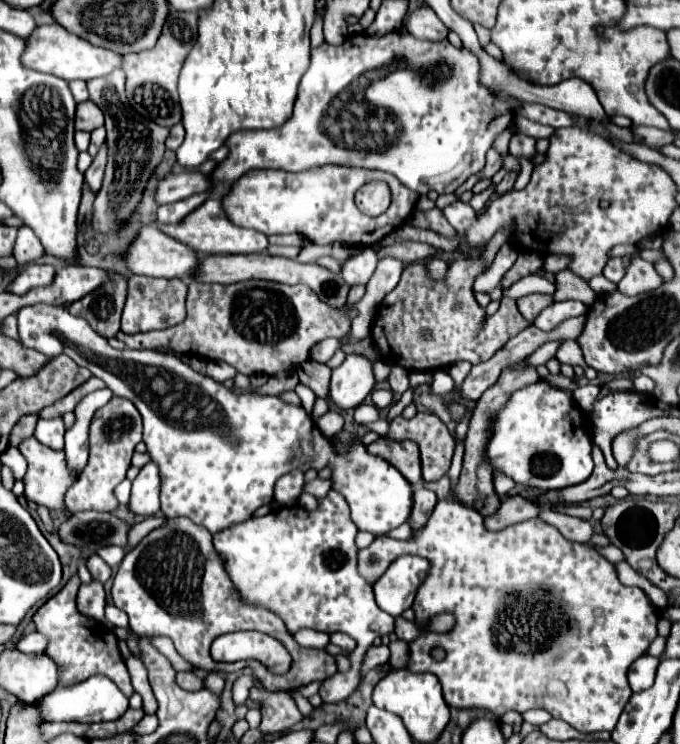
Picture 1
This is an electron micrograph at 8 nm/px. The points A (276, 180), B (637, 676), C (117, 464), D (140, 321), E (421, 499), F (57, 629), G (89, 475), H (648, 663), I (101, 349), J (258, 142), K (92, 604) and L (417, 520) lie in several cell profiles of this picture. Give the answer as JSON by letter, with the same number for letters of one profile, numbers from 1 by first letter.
{"A":1,"B":2,"C":3,"D":4,"E":5,"F":6,"G":3,"H":2,"I":7,"J":8,"K":9,"L":5}

